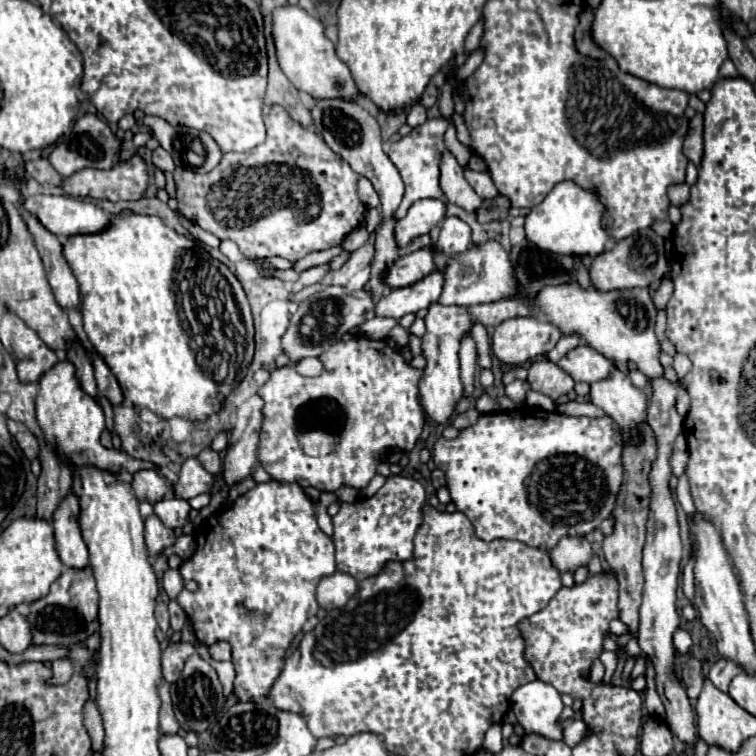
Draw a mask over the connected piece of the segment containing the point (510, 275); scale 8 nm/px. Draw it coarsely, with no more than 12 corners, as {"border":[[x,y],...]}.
{"border":[[488,240],[460,254],[434,246],[440,304],[520,298],[510,256]]}

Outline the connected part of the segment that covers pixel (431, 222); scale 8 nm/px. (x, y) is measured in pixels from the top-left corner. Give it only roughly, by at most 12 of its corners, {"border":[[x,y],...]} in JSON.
{"border":[[424,198],[396,224],[400,248],[446,216],[442,198]]}

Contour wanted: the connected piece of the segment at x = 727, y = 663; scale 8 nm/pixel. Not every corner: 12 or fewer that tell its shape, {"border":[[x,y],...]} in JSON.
{"border":[[728,658],[710,670],[710,680],[716,688],[728,690],[736,674],[744,668]]}

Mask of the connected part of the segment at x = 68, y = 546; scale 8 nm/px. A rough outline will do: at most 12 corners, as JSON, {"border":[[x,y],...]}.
{"border":[[68,494],[54,514],[56,550],[70,568],[88,566],[78,500]]}

